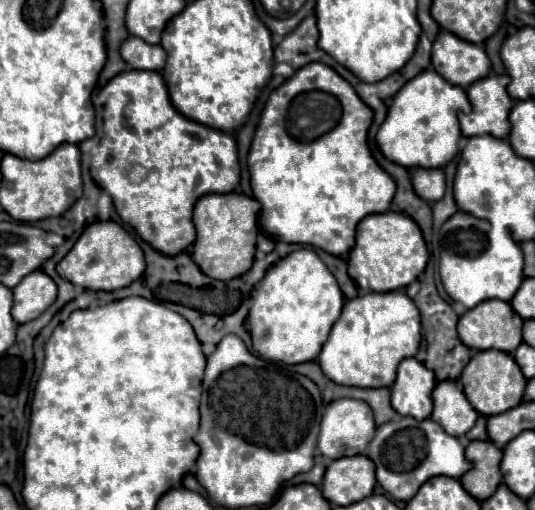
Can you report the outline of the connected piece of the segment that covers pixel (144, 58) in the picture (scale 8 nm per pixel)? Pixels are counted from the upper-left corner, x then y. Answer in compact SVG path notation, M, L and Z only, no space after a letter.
M127 37L121 43L121 57L133 67L133 69L145 69L145 71L161 71L165 65L165 51L161 45L145 43L139 37Z

